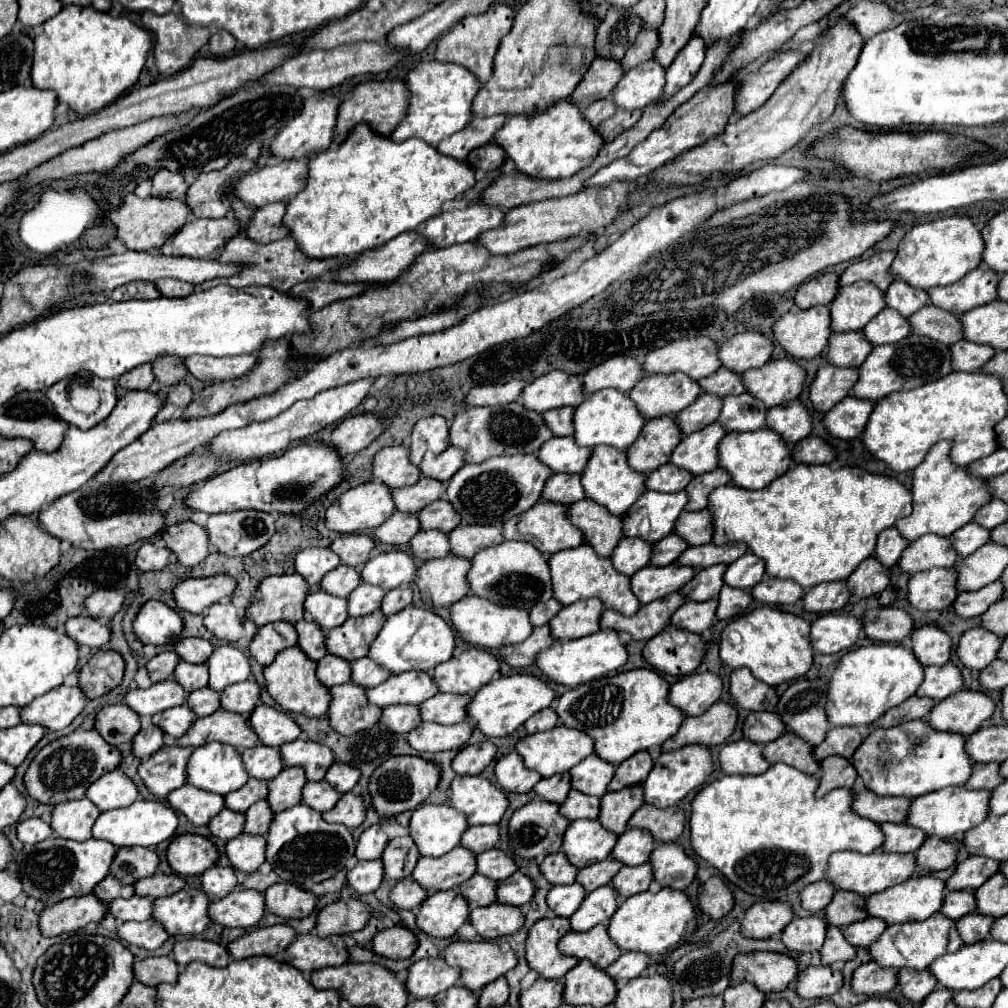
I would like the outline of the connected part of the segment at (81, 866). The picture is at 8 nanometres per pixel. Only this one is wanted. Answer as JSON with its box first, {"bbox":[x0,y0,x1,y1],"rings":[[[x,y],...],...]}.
{"bbox":[19,838,115,904],"rings":[[[47,838],[25,850],[19,856],[19,878],[23,882],[23,890],[29,896],[43,900],[45,904],[55,904],[71,896],[85,896],[91,894],[93,888],[109,874],[109,866],[115,858],[115,846],[103,840],[63,840],[63,838]]]}

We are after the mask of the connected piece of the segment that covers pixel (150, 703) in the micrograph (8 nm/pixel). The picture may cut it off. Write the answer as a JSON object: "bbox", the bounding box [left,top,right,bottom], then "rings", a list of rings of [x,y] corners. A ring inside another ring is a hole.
{"bbox":[125,680,189,716],"rings":[[[163,680],[159,684],[153,684],[147,690],[129,690],[125,696],[125,704],[133,708],[139,716],[153,716],[167,708],[185,704],[189,692],[183,690],[175,680]]]}

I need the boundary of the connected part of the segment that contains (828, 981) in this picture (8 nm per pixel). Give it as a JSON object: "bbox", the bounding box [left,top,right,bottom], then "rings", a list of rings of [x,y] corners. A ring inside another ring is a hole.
{"bbox":[797,966,843,998],"rings":[[[809,966],[797,976],[797,994],[803,998],[827,998],[843,986],[843,974],[831,966]]]}

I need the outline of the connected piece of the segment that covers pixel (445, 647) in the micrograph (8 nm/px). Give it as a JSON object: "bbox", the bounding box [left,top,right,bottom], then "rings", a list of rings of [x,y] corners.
{"bbox":[369,606,455,674],"rings":[[[409,606],[387,618],[379,636],[369,648],[369,658],[389,668],[393,674],[401,674],[405,670],[429,672],[437,664],[447,662],[453,656],[453,650],[455,650],[455,628],[427,608]]]}

